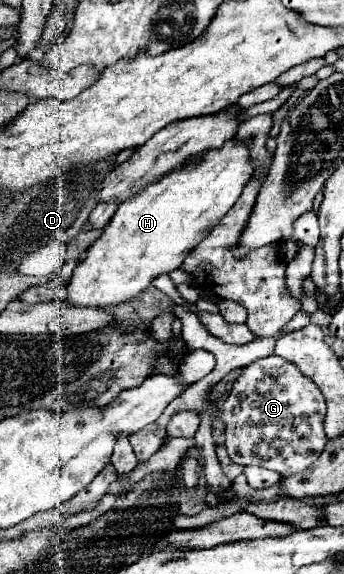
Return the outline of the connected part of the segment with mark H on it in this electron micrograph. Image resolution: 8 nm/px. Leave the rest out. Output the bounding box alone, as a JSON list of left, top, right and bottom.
[66,140,252,308]

